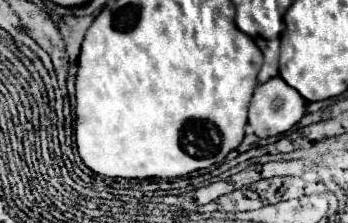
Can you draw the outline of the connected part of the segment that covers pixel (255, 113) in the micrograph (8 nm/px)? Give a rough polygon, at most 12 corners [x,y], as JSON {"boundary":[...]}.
{"boundary":[[275,76],[255,88],[249,124],[279,136],[303,118],[303,96]]}

